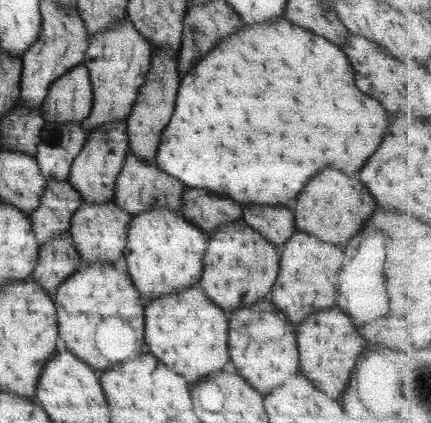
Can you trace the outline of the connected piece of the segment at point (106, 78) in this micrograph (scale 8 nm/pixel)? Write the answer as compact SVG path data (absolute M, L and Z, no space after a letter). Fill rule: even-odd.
M127 18L116 22L116 26L92 34L88 40L89 45L82 64L89 76L93 99L90 114L79 123L86 135L100 124L127 118L150 68L152 53L146 38L142 38L140 32L134 29Z

